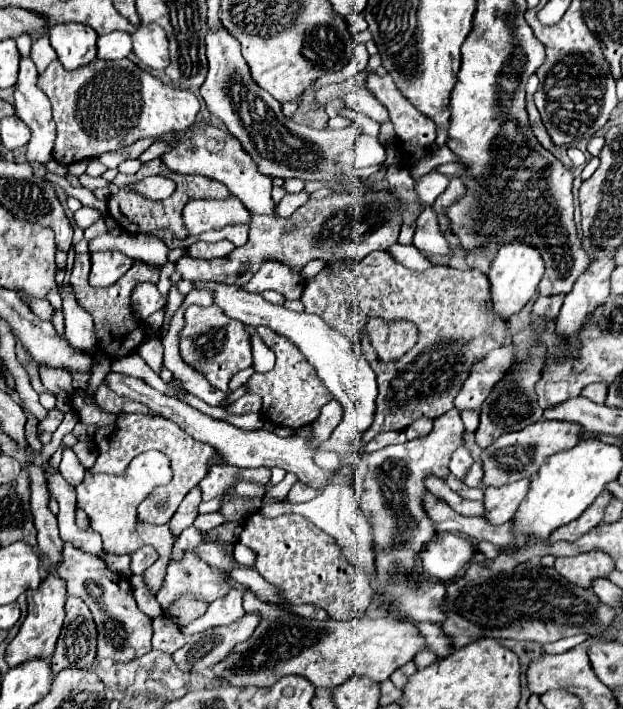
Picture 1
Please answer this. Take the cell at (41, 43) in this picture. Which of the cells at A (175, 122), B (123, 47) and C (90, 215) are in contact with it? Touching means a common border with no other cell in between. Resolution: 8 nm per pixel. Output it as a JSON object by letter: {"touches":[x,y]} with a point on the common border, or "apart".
{"A":{"touches":[47,65]},"B":"apart","C":"apart"}

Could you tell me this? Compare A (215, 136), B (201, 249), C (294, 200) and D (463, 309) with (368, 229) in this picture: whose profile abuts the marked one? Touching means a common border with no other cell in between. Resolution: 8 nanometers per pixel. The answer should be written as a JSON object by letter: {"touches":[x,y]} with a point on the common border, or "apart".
{"A":{"touches":[263,214]},"B":{"touches":[210,258]},"C":{"touches":[293,213]},"D":{"touches":[356,260]}}

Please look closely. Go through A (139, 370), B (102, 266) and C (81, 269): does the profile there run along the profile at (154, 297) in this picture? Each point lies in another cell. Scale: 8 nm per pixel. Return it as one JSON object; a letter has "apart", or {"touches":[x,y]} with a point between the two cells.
{"A":"apart","B":"apart","C":{"touches":[133,304]}}

